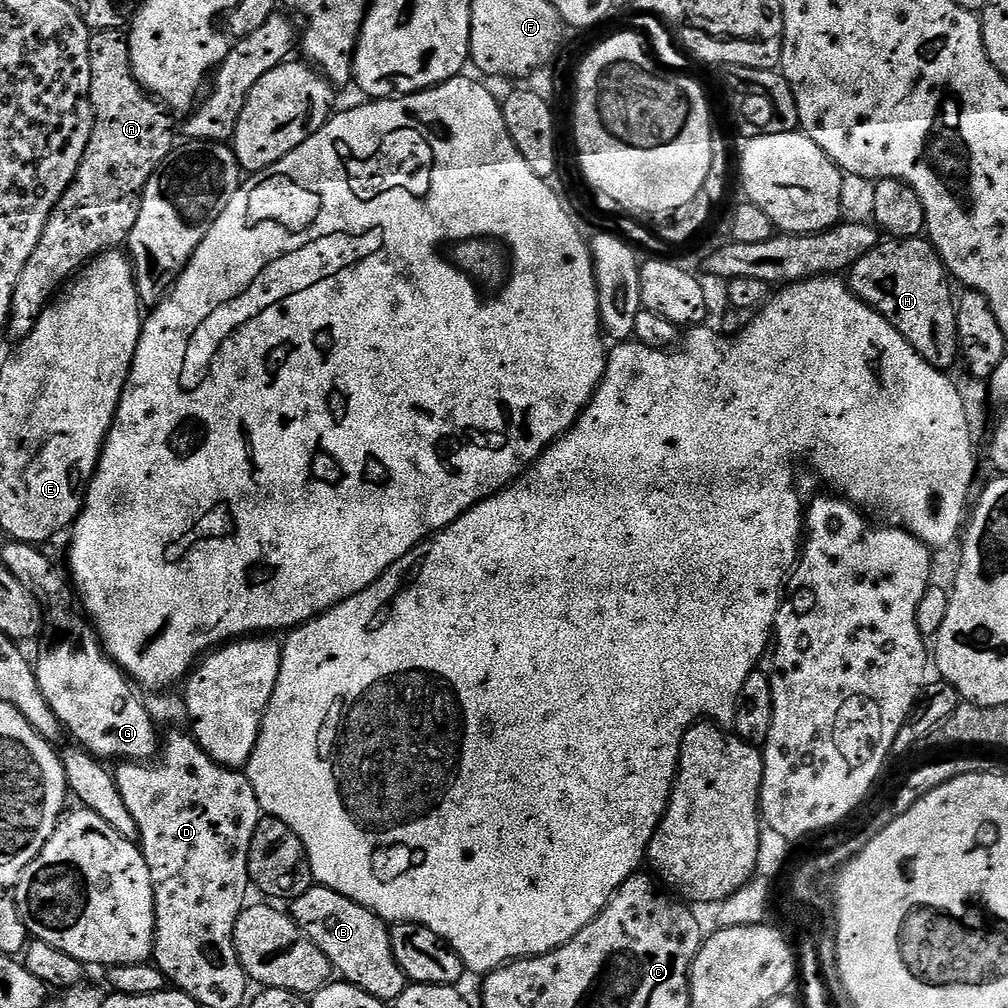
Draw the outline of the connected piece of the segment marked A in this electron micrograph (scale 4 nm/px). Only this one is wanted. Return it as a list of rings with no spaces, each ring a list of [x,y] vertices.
[[[123,31],[92,32],[90,35],[90,98],[96,121],[86,154],[78,166],[74,182],[70,182],[58,206],[54,206],[46,222],[46,230],[42,230],[42,239],[34,249],[34,254],[30,254],[30,262],[26,262],[26,270],[22,270],[22,278],[18,278],[18,287],[14,290],[14,302],[6,329],[6,335],[13,342],[25,340],[31,334],[34,326],[38,326],[38,318],[45,308],[92,257],[119,249],[127,241],[130,230],[134,230],[134,222],[138,222],[138,210],[142,206],[146,182],[150,182],[160,163],[172,153],[177,143],[178,128],[172,125],[173,113],[156,97],[148,95],[134,78],[130,46]]]

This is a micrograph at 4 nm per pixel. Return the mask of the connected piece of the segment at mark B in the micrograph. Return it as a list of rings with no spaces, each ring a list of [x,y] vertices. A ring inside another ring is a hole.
[[[313,886],[291,901],[290,915],[296,925],[326,954],[345,981],[366,994],[385,1002],[394,1002],[408,988],[408,975],[398,964],[392,949],[389,925],[376,913],[358,902],[323,886]]]

